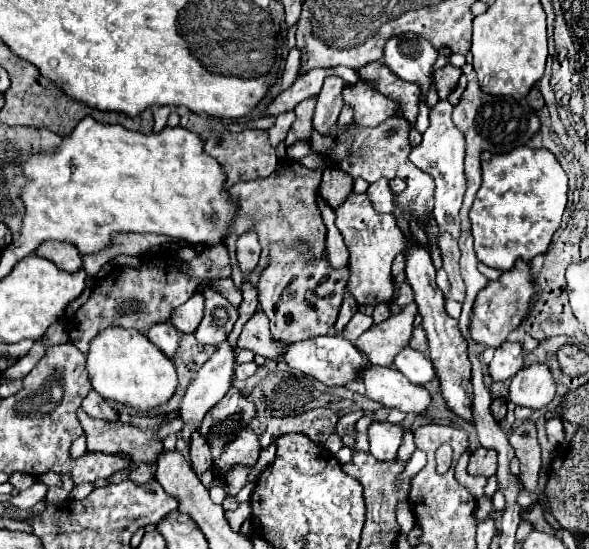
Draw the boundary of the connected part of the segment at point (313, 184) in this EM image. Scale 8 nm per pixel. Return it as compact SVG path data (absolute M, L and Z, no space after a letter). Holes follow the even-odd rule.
M282 159L270 177L242 181L228 189L228 197L238 199L238 217L234 219L234 225L230 225L224 245L228 247L228 253L230 253L232 281L238 289L244 281L250 281L254 287L258 285L262 267L266 267L266 263L268 263L268 245L274 241L282 241L286 247L292 247L294 241L308 241L312 245L312 251L316 257L324 251L326 227L324 227L320 211L316 207L316 189L320 185L320 179L322 179L322 169L312 171L294 159ZM248 229L258 233L262 253L260 253L257 267L250 273L242 273L238 267L238 261L236 261L236 239Z

